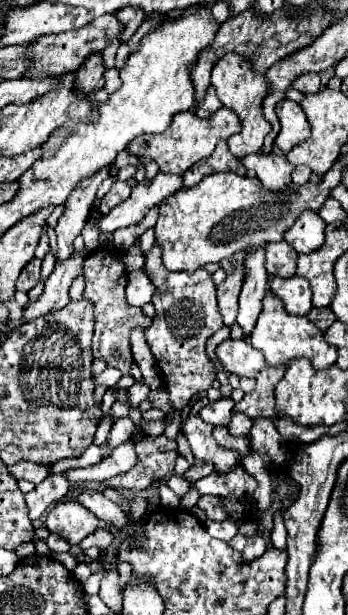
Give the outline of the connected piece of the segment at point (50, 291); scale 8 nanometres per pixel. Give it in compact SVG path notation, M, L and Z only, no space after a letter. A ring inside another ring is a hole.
M82 249L80 253L74 251L74 255L62 263L56 263L52 275L46 281L44 293L40 295L40 299L30 305L28 309L24 309L24 319L36 319L40 315L46 315L50 311L58 311L64 305L68 305L68 289L72 285L72 281L82 273L82 263L84 259L90 255L88 249Z

